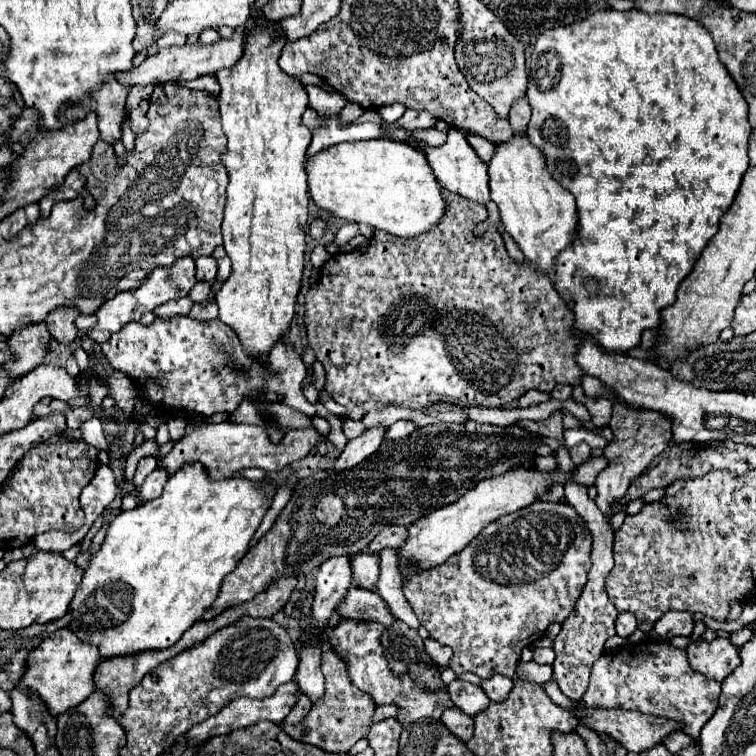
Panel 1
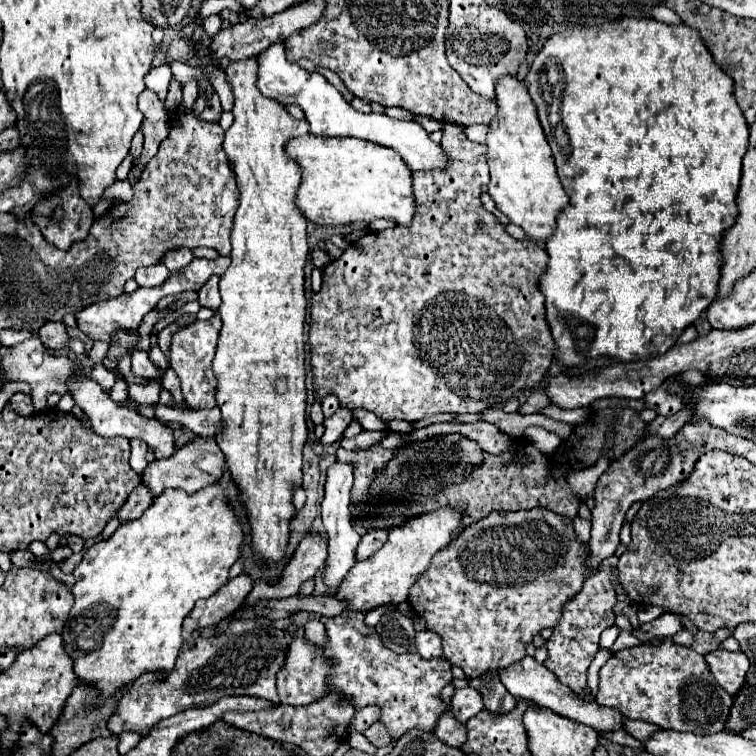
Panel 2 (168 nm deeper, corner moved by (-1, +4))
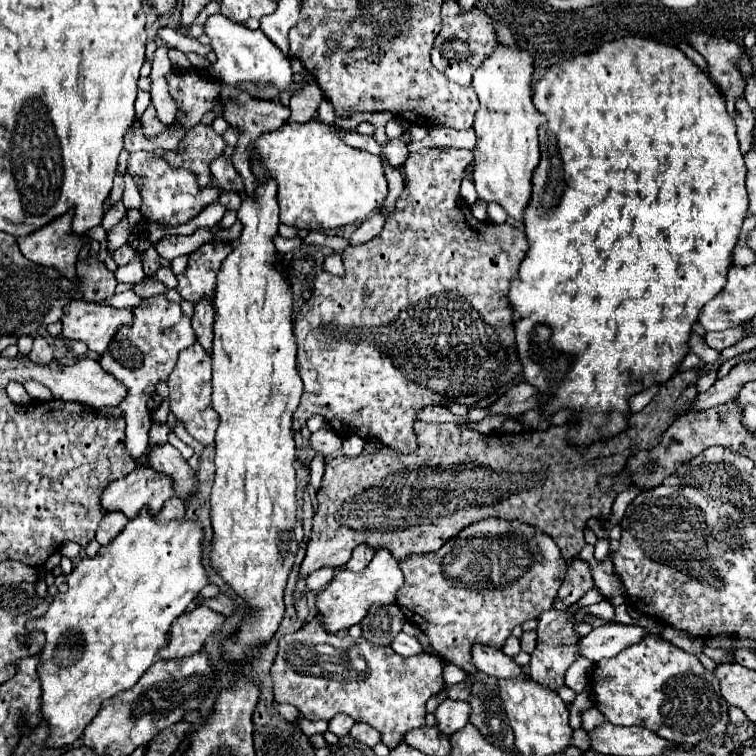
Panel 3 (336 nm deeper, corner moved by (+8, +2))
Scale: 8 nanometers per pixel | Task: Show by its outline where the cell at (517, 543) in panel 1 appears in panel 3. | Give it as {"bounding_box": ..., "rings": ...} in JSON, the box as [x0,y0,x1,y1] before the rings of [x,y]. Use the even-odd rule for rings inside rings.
{"bounding_box":[396,517,568,675],"rings":[[[488,517],[468,525],[434,553],[420,553],[402,559],[400,567],[404,573],[404,585],[398,591],[396,605],[402,609],[406,621],[416,625],[430,639],[430,647],[442,657],[442,661],[458,665],[466,675],[474,675],[478,669],[472,663],[472,645],[482,643],[502,649],[516,625],[528,619],[538,619],[542,611],[550,609],[566,575],[566,565],[568,563],[554,539],[538,527]]]}

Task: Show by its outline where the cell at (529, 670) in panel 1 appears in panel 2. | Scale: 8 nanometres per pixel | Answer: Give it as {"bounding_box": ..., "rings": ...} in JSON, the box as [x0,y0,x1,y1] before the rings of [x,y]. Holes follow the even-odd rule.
{"bounding_box":[499,657,623,731],"rings":[[[523,657],[521,661],[515,661],[515,665],[509,665],[507,669],[501,669],[499,671],[501,675],[501,683],[507,687],[507,691],[517,697],[517,699],[529,699],[529,701],[535,701],[537,705],[541,707],[547,707],[563,717],[569,717],[573,721],[579,721],[579,723],[585,723],[585,725],[591,725],[593,729],[597,731],[617,731],[621,729],[621,721],[623,721],[623,715],[617,711],[617,709],[611,709],[611,707],[603,707],[603,705],[597,705],[595,701],[589,701],[583,699],[583,697],[577,697],[571,693],[571,689],[567,689],[563,683],[559,683],[559,679],[541,663],[537,663],[533,657]]]}

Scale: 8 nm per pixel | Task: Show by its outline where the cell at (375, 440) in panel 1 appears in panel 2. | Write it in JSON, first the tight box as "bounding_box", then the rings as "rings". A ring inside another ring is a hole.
{"bounding_box":[321,463,361,589],"rings":[[[335,463],[327,471],[327,483],[325,483],[325,499],[321,503],[321,513],[323,513],[323,525],[325,533],[329,539],[329,559],[325,565],[325,585],[335,589],[347,575],[347,569],[355,565],[355,549],[361,539],[361,535],[353,529],[351,525],[351,515],[349,515],[349,491],[353,485],[353,465],[349,463]]]}

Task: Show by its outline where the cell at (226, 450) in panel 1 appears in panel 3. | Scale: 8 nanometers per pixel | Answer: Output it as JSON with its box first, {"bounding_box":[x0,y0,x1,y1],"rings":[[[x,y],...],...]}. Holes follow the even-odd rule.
{"bounding_box":[102,465,174,519],"rings":[[[140,465],[130,475],[106,487],[102,493],[102,507],[106,507],[106,511],[126,511],[126,517],[132,519],[142,507],[148,507],[150,513],[156,515],[174,495],[172,477]]]}

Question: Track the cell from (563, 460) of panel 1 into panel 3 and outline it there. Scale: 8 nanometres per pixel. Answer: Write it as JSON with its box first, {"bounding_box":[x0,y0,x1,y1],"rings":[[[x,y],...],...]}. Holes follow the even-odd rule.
{"bounding_box":[530,609,580,691],"rings":[[[548,609],[538,617],[538,645],[534,653],[530,655],[530,675],[536,683],[542,683],[546,687],[552,687],[556,691],[558,687],[564,687],[564,675],[568,667],[578,659],[580,655],[580,635],[574,631],[576,627],[576,613],[570,613],[570,609]]]}

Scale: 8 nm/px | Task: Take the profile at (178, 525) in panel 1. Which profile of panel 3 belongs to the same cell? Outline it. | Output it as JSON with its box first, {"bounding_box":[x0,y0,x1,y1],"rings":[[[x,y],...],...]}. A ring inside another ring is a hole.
{"bounding_box":[30,507,210,747],"rings":[[[144,507],[134,519],[130,519],[130,523],[122,529],[122,533],[118,537],[114,537],[108,545],[100,547],[100,551],[98,551],[96,557],[84,557],[84,559],[80,559],[78,565],[72,569],[72,573],[66,577],[68,591],[66,593],[56,593],[54,595],[54,601],[48,607],[48,611],[42,617],[30,621],[30,631],[38,629],[38,631],[42,631],[46,635],[46,645],[42,649],[42,663],[38,667],[38,673],[40,673],[40,681],[42,681],[42,713],[44,713],[44,719],[48,721],[48,725],[50,725],[48,747],[74,747],[78,743],[78,739],[82,737],[86,725],[100,711],[102,703],[106,699],[116,697],[120,691],[126,691],[126,689],[134,687],[138,683],[138,679],[150,669],[150,665],[156,661],[160,649],[168,645],[170,627],[176,621],[176,617],[180,617],[188,609],[188,605],[194,601],[194,597],[200,593],[200,589],[210,583],[208,571],[206,571],[204,563],[202,563],[202,549],[200,547],[202,547],[202,525],[200,525],[200,521],[196,521],[196,519],[194,521],[170,519],[166,525],[162,525]]]}

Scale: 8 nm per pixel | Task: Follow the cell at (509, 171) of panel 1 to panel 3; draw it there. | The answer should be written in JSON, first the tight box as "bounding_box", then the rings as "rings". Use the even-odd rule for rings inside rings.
{"bounding_box":[472,45,544,221],"rings":[[[500,45],[500,49],[490,53],[486,63],[474,71],[472,83],[480,99],[474,121],[478,137],[474,147],[474,185],[482,201],[498,203],[516,221],[524,219],[532,193],[532,173],[540,163],[536,131],[544,119],[532,105],[532,73],[534,59],[530,53]]]}

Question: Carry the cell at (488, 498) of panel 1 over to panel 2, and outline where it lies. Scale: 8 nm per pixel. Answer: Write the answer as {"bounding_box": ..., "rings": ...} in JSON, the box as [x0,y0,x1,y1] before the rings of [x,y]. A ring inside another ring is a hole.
{"bounding_box":[339,507,461,613],"rings":[[[443,507],[435,513],[421,515],[417,519],[407,521],[401,527],[395,527],[389,531],[389,541],[375,551],[369,559],[359,561],[355,567],[349,569],[347,577],[343,579],[343,585],[339,585],[339,601],[347,601],[351,611],[367,613],[371,609],[383,607],[383,605],[399,605],[407,601],[409,587],[415,583],[415,579],[429,567],[431,557],[451,543],[451,539],[461,531],[459,527],[459,509]]]}

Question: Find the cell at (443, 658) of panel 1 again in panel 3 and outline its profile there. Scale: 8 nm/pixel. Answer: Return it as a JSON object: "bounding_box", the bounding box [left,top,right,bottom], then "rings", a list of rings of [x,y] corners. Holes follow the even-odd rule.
{"bounding_box":[390,633,424,657],"rings":[[[400,633],[398,637],[394,637],[394,643],[390,645],[396,653],[400,653],[402,657],[412,657],[412,655],[422,655],[424,649],[420,645],[420,641],[416,637],[410,637],[406,633]]]}

